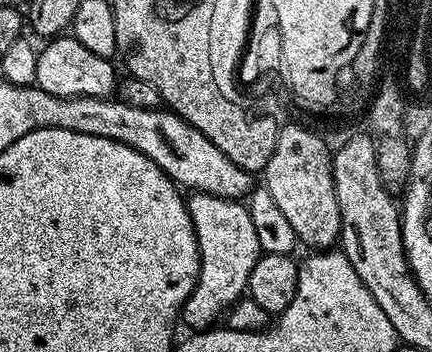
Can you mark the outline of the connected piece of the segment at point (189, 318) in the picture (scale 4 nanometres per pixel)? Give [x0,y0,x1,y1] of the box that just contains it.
[181,192,261,331]

